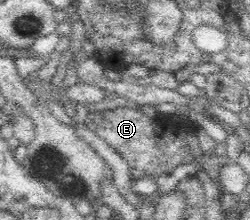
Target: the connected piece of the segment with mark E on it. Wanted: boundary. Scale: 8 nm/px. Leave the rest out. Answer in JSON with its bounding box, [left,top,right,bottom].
[84,107,198,178]

